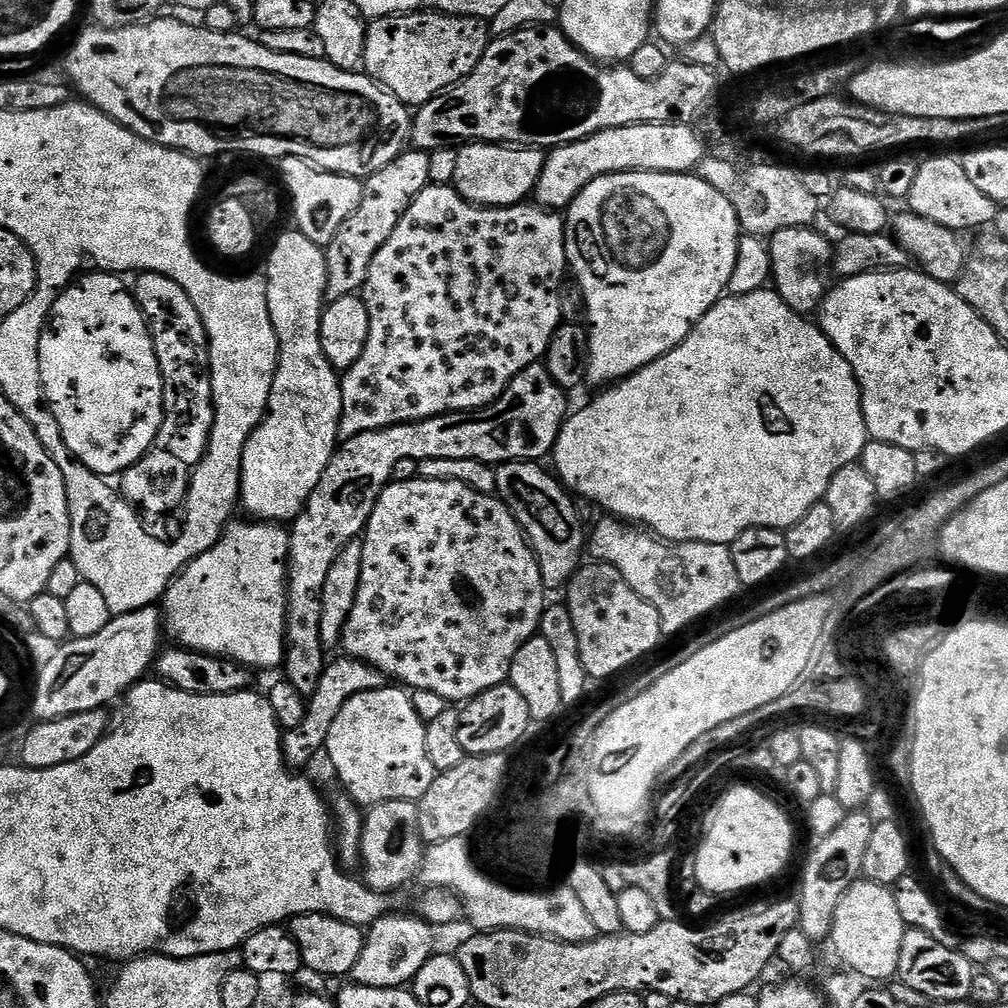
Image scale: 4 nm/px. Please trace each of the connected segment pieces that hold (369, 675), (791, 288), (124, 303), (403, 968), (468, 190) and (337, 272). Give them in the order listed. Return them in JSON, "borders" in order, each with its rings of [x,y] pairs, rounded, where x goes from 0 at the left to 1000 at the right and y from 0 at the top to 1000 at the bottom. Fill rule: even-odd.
{"borders":[[[[344,649],[338,650],[338,655],[331,654],[321,662],[321,669],[315,677],[315,681],[310,690],[305,691],[306,703],[302,709],[302,715],[296,720],[285,723],[281,727],[279,742],[282,745],[282,754],[286,761],[291,764],[302,764],[302,761],[313,752],[313,749],[320,747],[325,740],[327,732],[327,720],[331,720],[331,712],[335,712],[335,707],[347,692],[351,692],[357,687],[370,687],[382,682],[383,672],[371,661],[367,661],[358,655]]],[[[803,224],[801,226],[781,226],[780,228],[776,228],[775,230],[769,230],[768,233],[766,233],[761,239],[762,247],[764,248],[764,252],[766,253],[766,278],[768,279],[769,289],[774,291],[774,294],[777,296],[777,298],[781,300],[781,302],[783,302],[789,310],[795,312],[809,311],[811,307],[813,307],[813,300],[817,297],[823,285],[823,279],[821,279],[821,270],[823,274],[823,267],[827,262],[827,242],[826,239],[821,239],[815,231],[809,230],[810,228],[811,227],[806,224]]],[[[95,268],[90,272],[80,273],[74,280],[68,282],[54,300],[38,343],[38,359],[40,360],[44,395],[62,427],[62,435],[65,438],[65,442],[80,460],[84,460],[86,464],[93,466],[98,472],[104,474],[118,473],[127,464],[134,462],[139,455],[152,447],[155,440],[155,432],[158,430],[158,424],[161,423],[163,415],[162,375],[158,367],[157,355],[154,353],[150,327],[142,308],[135,302],[135,297],[129,289],[128,283],[123,283],[119,278],[122,277],[118,273]]],[[[386,907],[371,915],[364,922],[361,941],[355,946],[355,954],[347,966],[350,976],[362,976],[365,979],[401,980],[413,971],[415,962],[431,946],[434,922],[416,908],[392,909]]],[[[498,143],[459,144],[454,150],[450,186],[468,202],[481,206],[501,206],[523,199],[532,189],[532,182],[540,168],[541,152],[535,147],[501,145]]],[[[402,149],[398,155],[391,157],[391,161],[387,161],[387,165],[379,165],[379,169],[375,169],[370,175],[364,176],[360,180],[359,200],[355,204],[355,208],[351,208],[351,212],[347,212],[347,216],[343,216],[339,228],[335,228],[335,232],[327,243],[327,249],[324,251],[325,289],[323,294],[326,299],[356,291],[360,287],[363,272],[367,268],[367,260],[371,260],[371,252],[375,252],[375,248],[379,248],[379,244],[383,244],[383,236],[387,236],[387,232],[391,232],[391,224],[395,224],[395,220],[399,216],[399,212],[403,212],[407,200],[411,200],[411,196],[415,196],[415,192],[419,192],[419,188],[425,186],[427,159],[426,152],[420,149]]]]}

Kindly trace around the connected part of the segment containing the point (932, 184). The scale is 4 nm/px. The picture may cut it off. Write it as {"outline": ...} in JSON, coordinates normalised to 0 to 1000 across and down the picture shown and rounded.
{"outline":[[[929,155],[926,159],[916,160],[911,173],[905,178],[903,192],[899,195],[900,205],[923,220],[931,220],[944,227],[949,232],[956,232],[959,226],[976,226],[987,223],[990,203],[988,199],[978,196],[954,169],[951,158],[944,155]]]}

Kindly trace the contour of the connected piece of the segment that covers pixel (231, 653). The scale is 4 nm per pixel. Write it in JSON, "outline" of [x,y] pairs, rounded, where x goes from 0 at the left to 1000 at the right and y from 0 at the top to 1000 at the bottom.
{"outline":[[[274,518],[227,519],[218,537],[192,554],[161,592],[166,626],[184,645],[221,652],[246,665],[277,664],[283,655],[287,525]]]}

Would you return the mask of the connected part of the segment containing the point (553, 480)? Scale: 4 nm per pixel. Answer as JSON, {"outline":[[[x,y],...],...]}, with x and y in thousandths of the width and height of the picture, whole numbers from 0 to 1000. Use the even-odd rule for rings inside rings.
{"outline":[[[508,456],[492,464],[492,488],[504,505],[512,511],[536,559],[536,568],[541,584],[559,584],[576,563],[575,551],[581,548],[581,524],[575,517],[572,497],[547,467],[532,458]]]}

